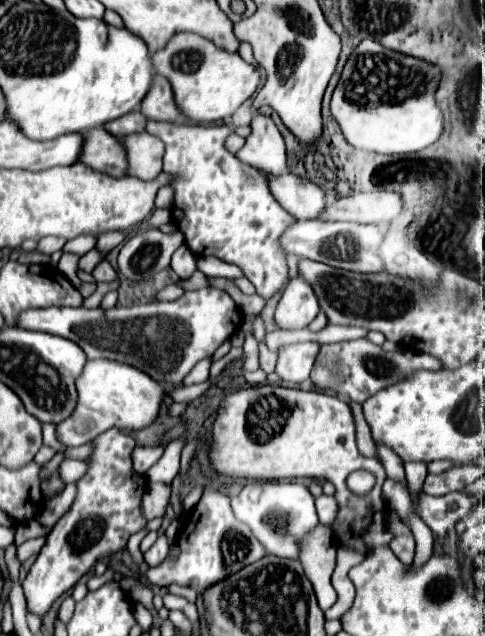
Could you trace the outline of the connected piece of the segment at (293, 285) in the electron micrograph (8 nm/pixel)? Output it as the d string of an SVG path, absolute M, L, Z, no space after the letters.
M294 276L284 288L274 318L282 330L296 330L306 328L318 312L320 304L314 296L314 290L310 284L306 284L306 280L302 280L302 276Z

